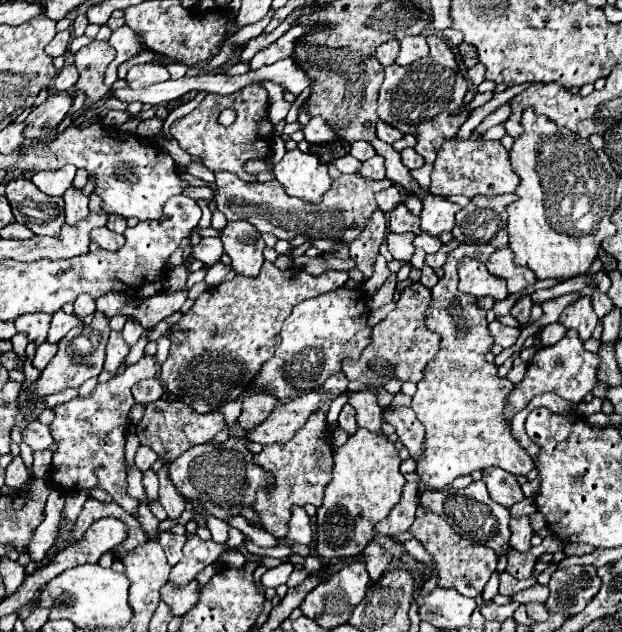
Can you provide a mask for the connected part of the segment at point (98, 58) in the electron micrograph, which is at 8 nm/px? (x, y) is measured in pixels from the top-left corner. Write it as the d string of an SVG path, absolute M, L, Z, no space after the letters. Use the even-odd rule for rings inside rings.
M92 41L76 53L76 67L80 69L80 79L76 83L76 93L84 91L88 103L96 103L104 93L104 71L112 63L116 51L107 41Z

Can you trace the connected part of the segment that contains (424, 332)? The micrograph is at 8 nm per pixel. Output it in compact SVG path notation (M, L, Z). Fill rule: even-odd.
M412 283L412 285L404 287L402 293L400 293L400 299L396 301L394 311L390 311L388 317L372 329L372 341L370 341L370 345L364 349L364 353L360 355L360 359L356 359L356 361L354 361L354 359L344 361L344 365L342 365L344 375L346 375L350 381L360 381L360 383L370 385L370 387L384 387L386 381L392 379L392 377L396 377L396 379L400 379L400 381L418 383L418 381L424 377L426 365L434 359L434 355L436 355L438 349L440 349L440 335L438 335L438 333L432 333L432 331L426 327L426 311L430 309L430 305L432 305L432 293L430 293L430 289L426 289L422 283Z

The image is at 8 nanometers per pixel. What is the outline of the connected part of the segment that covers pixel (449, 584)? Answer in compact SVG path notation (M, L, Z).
M418 507L416 521L412 523L410 531L415 534L414 538L419 540L426 550L432 555L437 564L438 587L458 589L466 597L478 597L482 595L484 585L488 583L490 575L496 571L496 551L492 551L486 545L474 545L460 537L440 515L428 513L426 509Z

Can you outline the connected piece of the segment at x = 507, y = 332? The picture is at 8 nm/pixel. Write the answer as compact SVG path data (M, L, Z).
M492 321L488 327L494 337L494 343L498 343L502 347L512 347L516 343L516 339L520 337L520 327L506 327L500 321Z

